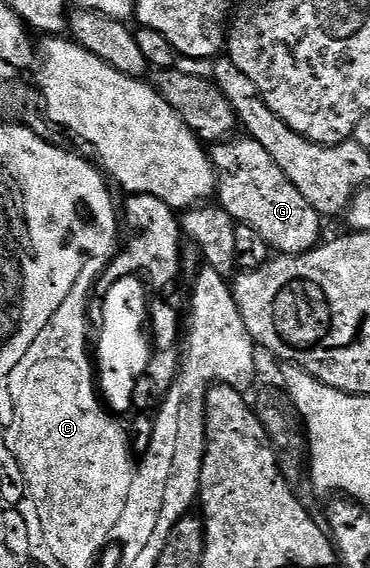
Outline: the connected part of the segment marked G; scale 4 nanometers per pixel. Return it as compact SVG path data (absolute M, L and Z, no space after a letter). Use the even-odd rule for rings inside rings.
M248 135L241 136L215 144L209 150L216 178L217 204L221 205L224 211L228 211L228 215L232 215L232 219L237 224L256 227L256 231L260 231L260 235L268 239L271 250L275 254L295 257L301 253L307 253L310 249L318 248L323 240L322 214L316 211L316 207L312 207L312 203L308 203L308 199L304 199L304 195L300 195L300 191L296 191L296 187L292 187L292 179L288 179L288 175L284 175L284 171L276 167L276 159L272 159L272 155L268 155L268 151L260 147L260 143L256 143Z

